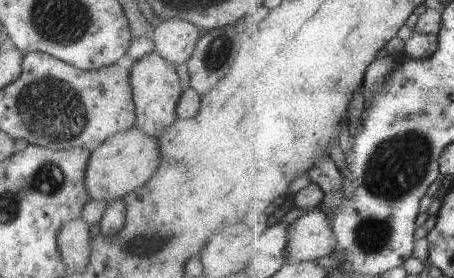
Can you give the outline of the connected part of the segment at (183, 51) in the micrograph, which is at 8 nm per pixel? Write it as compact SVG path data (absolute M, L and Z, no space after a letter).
M181 19L155 21L152 32L153 52L174 68L189 60L202 35L194 24Z

